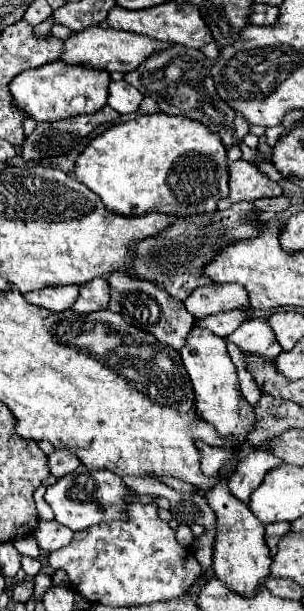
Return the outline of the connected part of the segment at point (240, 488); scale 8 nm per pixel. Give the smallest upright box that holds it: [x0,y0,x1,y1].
[227,448,281,504]

